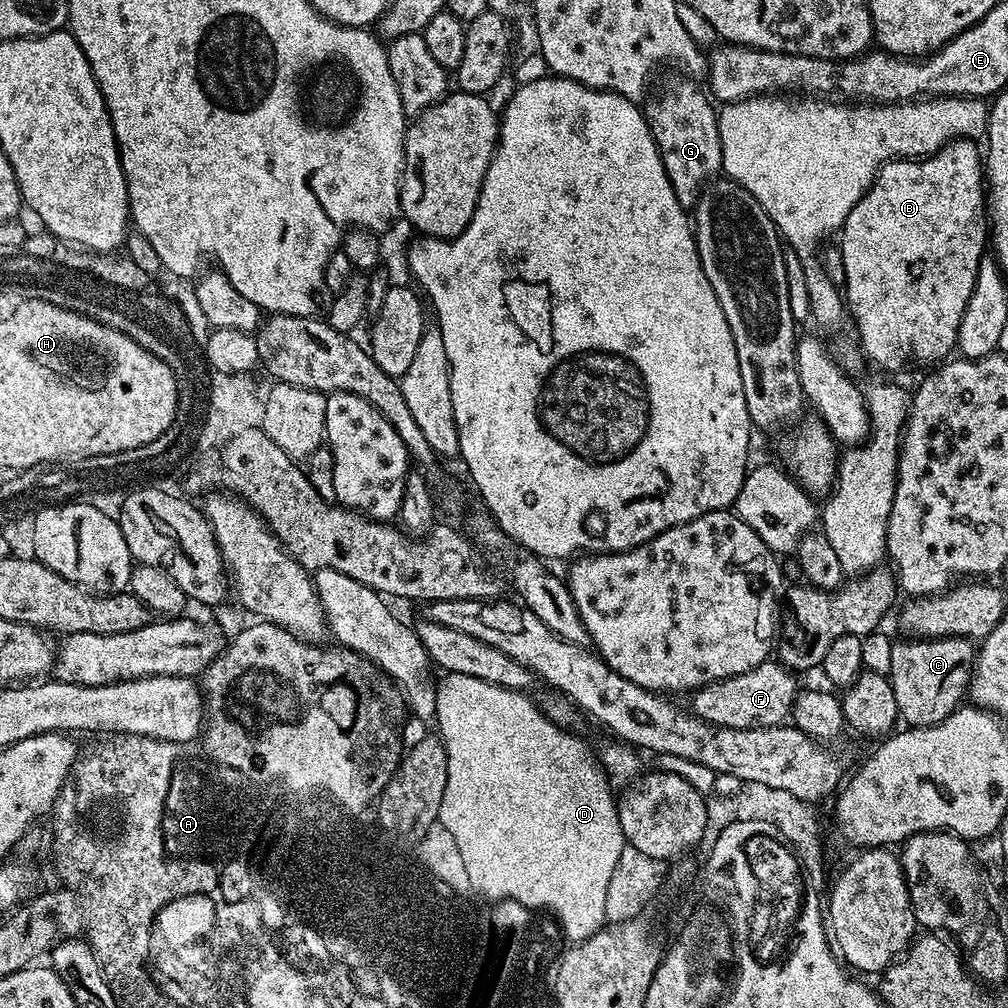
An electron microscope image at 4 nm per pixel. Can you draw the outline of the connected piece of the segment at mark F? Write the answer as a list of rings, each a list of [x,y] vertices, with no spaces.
[[[769,658],[754,666],[754,670],[746,670],[746,674],[734,674],[695,689],[690,696],[690,711],[706,722],[727,728],[773,728],[785,723],[792,715],[798,691],[795,678],[783,664]]]

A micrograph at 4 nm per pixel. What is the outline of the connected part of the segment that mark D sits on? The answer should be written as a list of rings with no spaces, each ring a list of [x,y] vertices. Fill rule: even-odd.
[[[453,672],[447,673],[443,677],[444,681],[439,681],[437,692],[437,710],[435,717],[435,727],[438,729],[438,735],[440,741],[444,744],[444,749],[446,750],[446,758],[448,759],[448,773],[446,774],[446,790],[442,794],[442,806],[440,807],[440,819],[439,824],[444,826],[446,830],[454,836],[454,843],[458,846],[458,852],[462,856],[463,865],[466,866],[466,873],[470,876],[470,882],[472,883],[473,889],[477,893],[479,891],[489,902],[497,902],[502,900],[516,900],[518,903],[522,903],[531,910],[537,910],[537,908],[549,908],[554,915],[560,919],[560,924],[564,927],[564,932],[566,935],[572,939],[572,942],[579,942],[582,940],[589,940],[589,938],[596,932],[599,932],[601,928],[605,927],[606,924],[606,890],[610,890],[610,877],[614,874],[614,866],[618,866],[618,857],[622,854],[622,850],[626,847],[626,841],[624,835],[622,834],[622,822],[618,818],[618,810],[616,805],[618,803],[617,797],[612,796],[612,791],[614,791],[613,785],[608,779],[608,773],[604,771],[601,761],[579,740],[576,736],[571,736],[573,733],[571,731],[559,728],[557,724],[552,724],[544,715],[540,712],[539,708],[536,707],[533,697],[531,695],[525,694],[524,692],[515,692],[509,688],[503,688],[502,686],[494,686],[490,682],[482,682],[482,678],[470,678],[466,674],[454,674]]]

